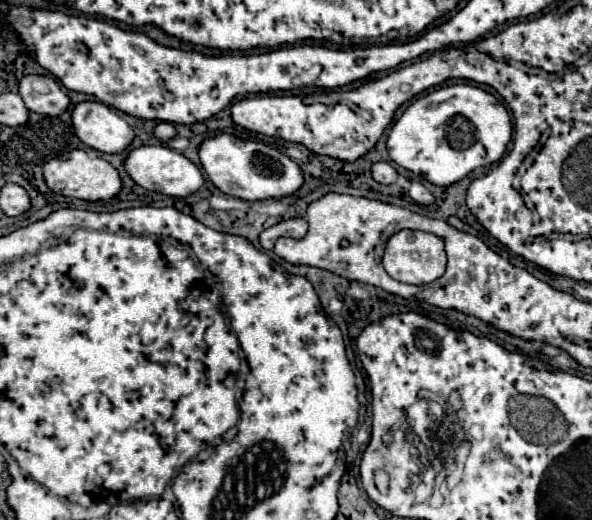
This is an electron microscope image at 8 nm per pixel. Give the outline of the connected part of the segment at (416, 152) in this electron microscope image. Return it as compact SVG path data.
M460 83L420 95L392 125L386 149L396 165L446 187L464 179L476 167L502 159L510 137L512 123L506 107L484 89Z

